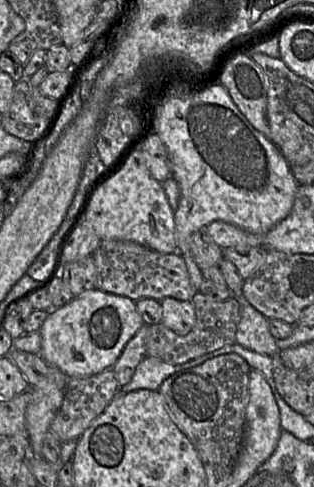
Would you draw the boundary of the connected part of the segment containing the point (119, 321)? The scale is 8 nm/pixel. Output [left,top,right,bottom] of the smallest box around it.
[40,288,144,378]

